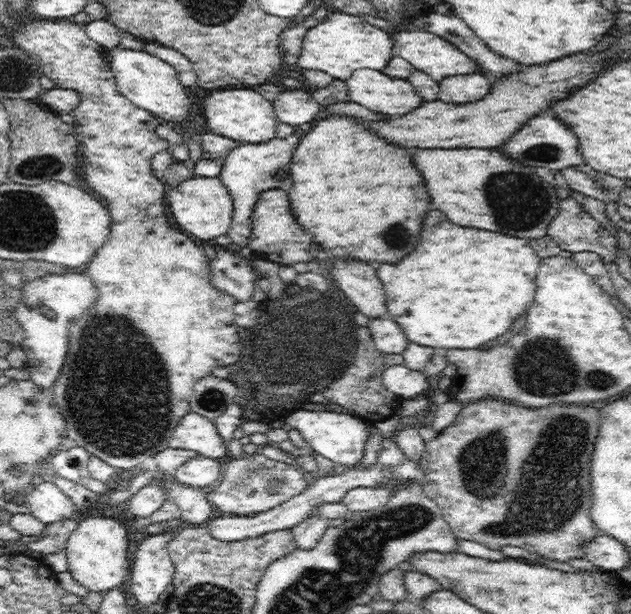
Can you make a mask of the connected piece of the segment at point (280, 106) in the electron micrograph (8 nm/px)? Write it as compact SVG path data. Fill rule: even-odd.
M286 90L280 92L273 101L276 117L279 122L288 123L296 128L302 123L314 122L318 117L320 104L313 98L312 92L301 90Z

